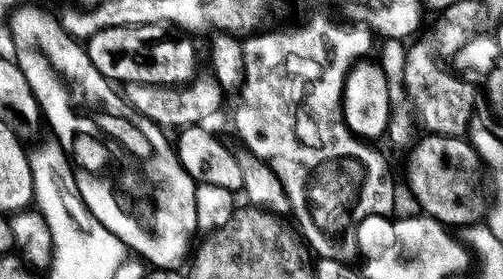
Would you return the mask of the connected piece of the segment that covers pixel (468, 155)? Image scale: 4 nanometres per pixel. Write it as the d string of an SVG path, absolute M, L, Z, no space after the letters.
M424 135L419 149L411 156L409 191L418 207L444 226L470 226L485 212L485 192L479 189L481 161L470 139L461 136Z

